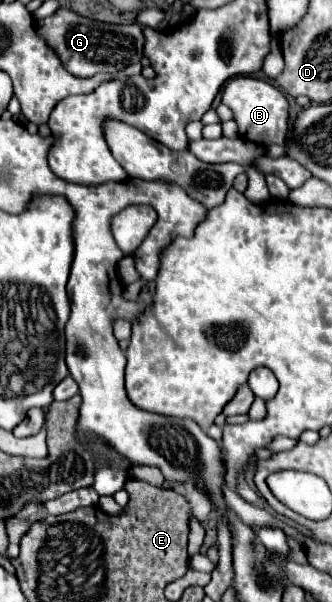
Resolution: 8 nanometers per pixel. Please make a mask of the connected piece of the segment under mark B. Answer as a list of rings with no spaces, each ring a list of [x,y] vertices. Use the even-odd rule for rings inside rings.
[[[238,75],[224,86],[222,102],[234,112],[234,120],[236,120],[240,136],[244,140],[250,140],[258,146],[284,144],[288,130],[290,130],[290,122],[288,122],[290,104],[278,88],[249,75]]]

